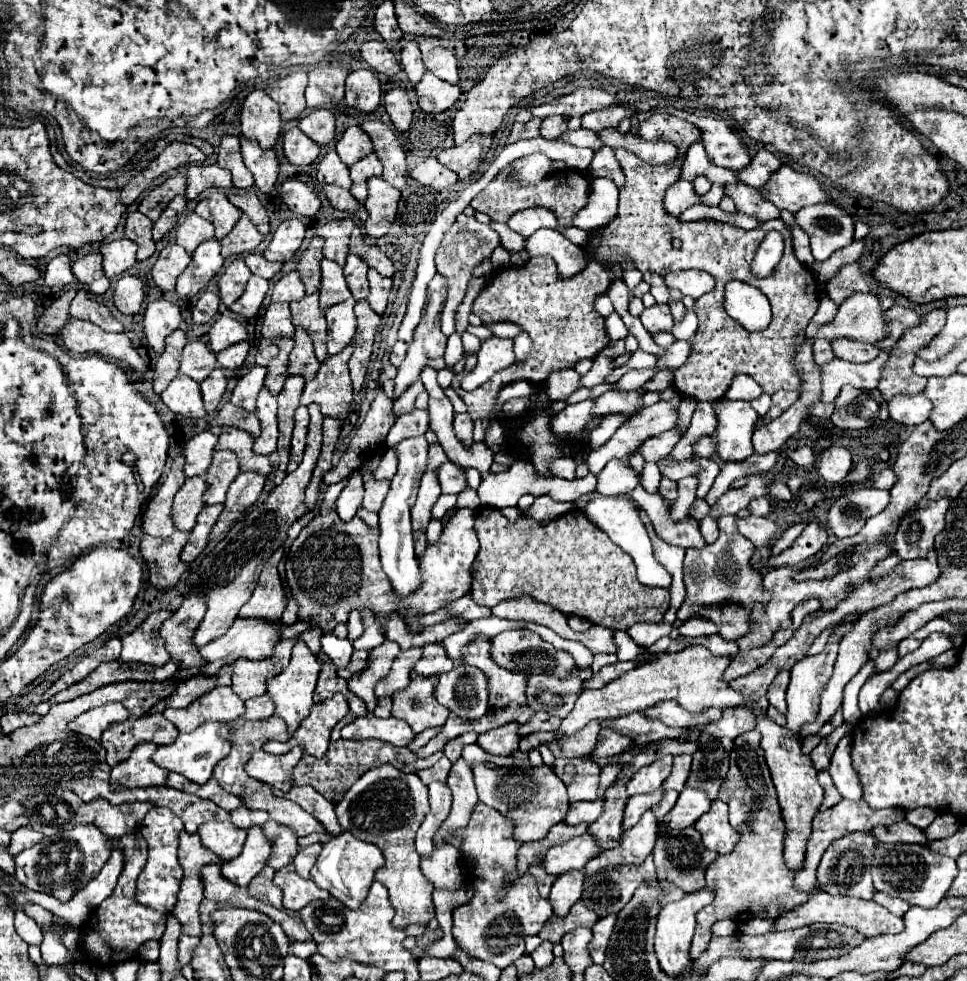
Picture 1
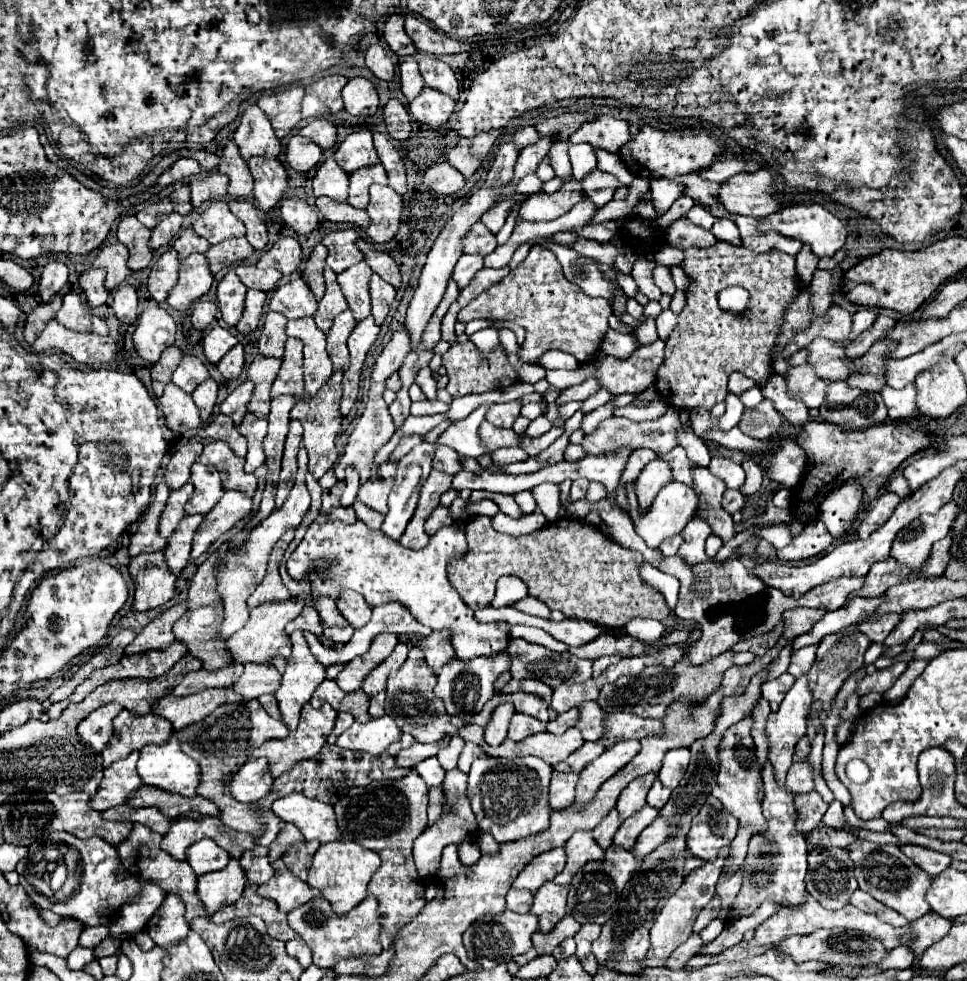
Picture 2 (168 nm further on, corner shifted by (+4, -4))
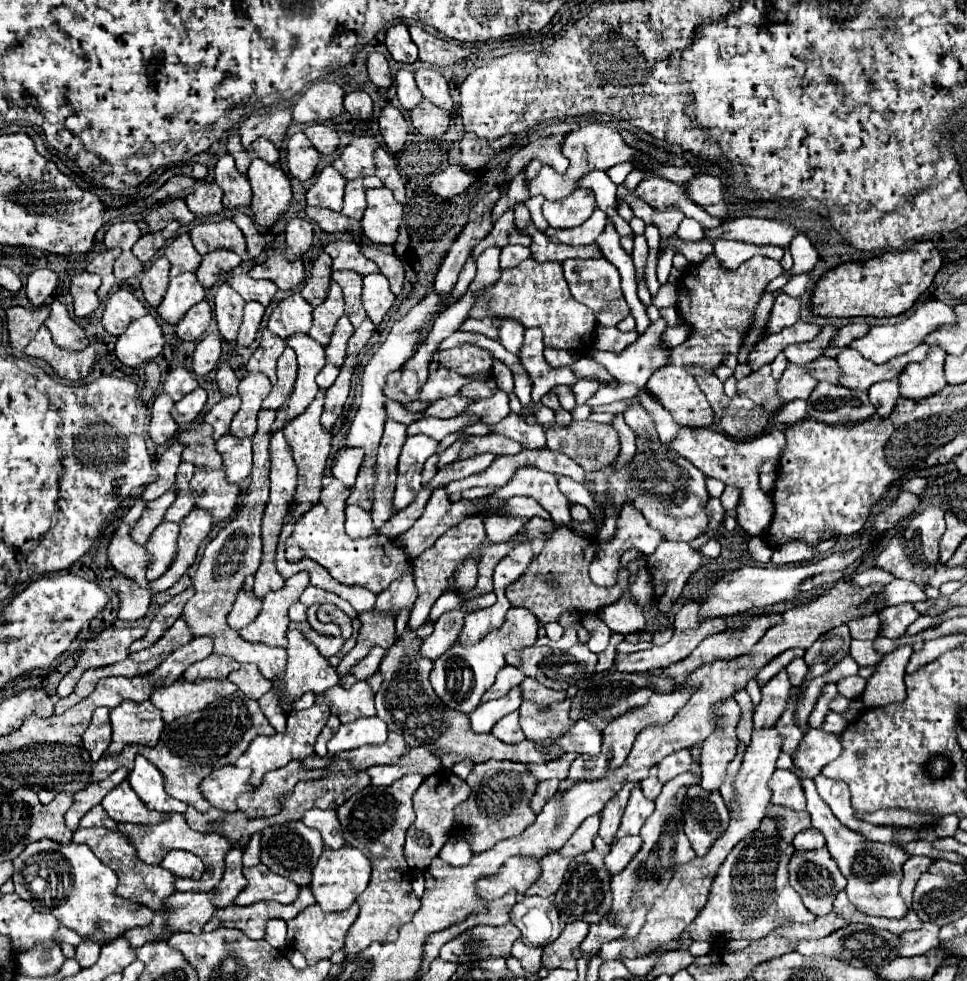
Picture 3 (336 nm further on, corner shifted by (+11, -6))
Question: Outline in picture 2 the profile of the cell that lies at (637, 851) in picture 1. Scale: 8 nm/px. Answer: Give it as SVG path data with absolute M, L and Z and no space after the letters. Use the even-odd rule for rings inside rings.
M644 805L640 811L636 811L632 817L628 817L620 829L616 831L614 835L614 845L618 847L624 847L624 849L630 849L638 835L658 817L658 809L656 807L650 807L650 805Z

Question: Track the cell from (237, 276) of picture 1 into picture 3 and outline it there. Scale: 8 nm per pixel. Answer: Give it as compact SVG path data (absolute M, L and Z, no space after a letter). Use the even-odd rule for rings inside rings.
M227 283L219 285L215 293L215 319L217 319L219 333L231 343L235 343L241 325L243 305L245 301L239 297L239 293L233 287L229 287Z

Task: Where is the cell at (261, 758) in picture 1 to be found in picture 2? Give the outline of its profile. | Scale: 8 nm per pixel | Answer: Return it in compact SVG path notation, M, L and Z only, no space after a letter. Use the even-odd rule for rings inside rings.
M248 759L228 781L230 795L240 803L252 803L266 797L272 789L272 775L268 775L266 759Z

